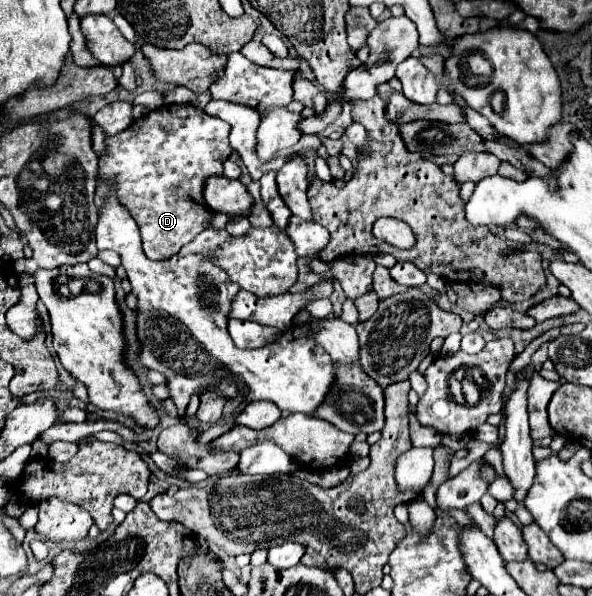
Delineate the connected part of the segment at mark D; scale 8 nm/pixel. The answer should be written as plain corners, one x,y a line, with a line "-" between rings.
167,104
163,108
147,112
143,118
135,120
131,128
107,140
107,154
99,158
99,178
103,176
117,178
119,202
131,210
141,230
143,250
149,258
163,260
167,256
173,256
175,252
181,250
181,246
191,242
199,232
207,228
207,220
211,212
205,206
201,190
207,176
223,174
221,162
233,152
227,140
229,130
231,128
227,122
209,116
205,110

